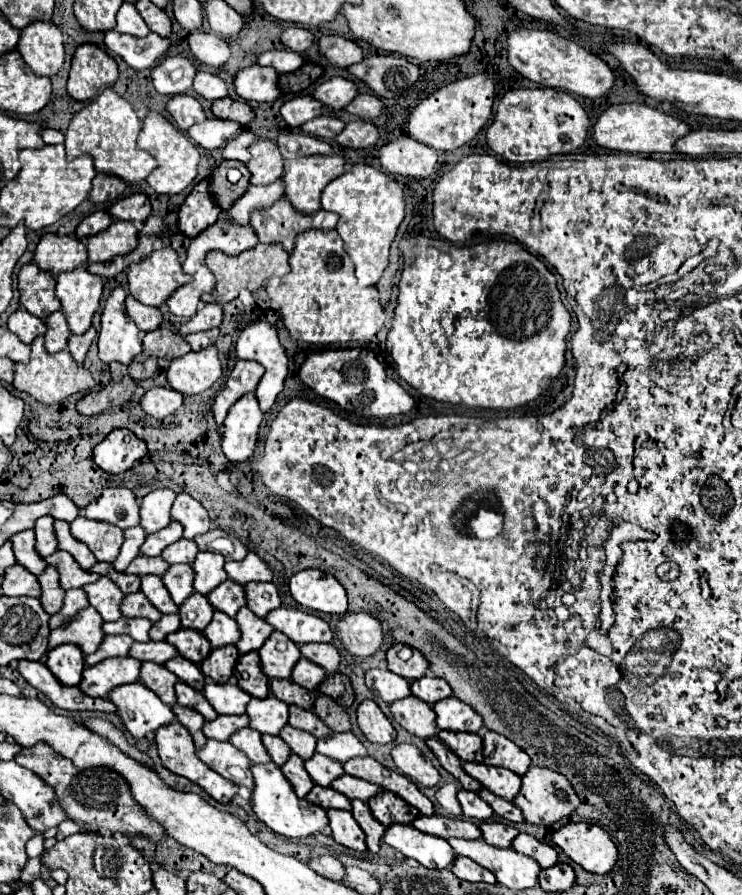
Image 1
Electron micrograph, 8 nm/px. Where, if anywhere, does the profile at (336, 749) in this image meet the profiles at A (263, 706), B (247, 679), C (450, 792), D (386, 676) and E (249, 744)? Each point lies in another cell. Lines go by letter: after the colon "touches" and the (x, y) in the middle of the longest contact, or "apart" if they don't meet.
A: apart
B: apart
C: apart
D: apart
E: apart

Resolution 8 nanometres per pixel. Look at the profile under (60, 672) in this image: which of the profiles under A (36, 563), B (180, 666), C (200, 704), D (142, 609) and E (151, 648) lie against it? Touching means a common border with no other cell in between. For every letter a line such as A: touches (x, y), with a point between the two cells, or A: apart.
A: apart
B: apart
C: apart
D: apart
E: apart

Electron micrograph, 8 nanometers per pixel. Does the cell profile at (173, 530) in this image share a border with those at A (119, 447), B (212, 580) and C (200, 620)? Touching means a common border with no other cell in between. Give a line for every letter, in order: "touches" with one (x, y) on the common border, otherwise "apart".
A: apart
B: apart
C: apart

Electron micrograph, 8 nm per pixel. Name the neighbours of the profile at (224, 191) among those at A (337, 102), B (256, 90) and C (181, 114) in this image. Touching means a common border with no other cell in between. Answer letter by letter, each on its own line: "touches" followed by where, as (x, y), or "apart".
A: apart
B: apart
C: apart

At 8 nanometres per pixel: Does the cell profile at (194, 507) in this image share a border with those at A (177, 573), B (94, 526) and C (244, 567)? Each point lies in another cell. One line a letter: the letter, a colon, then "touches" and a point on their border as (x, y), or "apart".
A: apart
B: apart
C: apart

